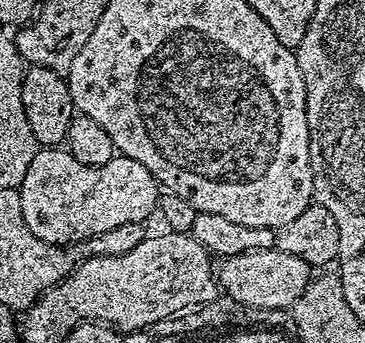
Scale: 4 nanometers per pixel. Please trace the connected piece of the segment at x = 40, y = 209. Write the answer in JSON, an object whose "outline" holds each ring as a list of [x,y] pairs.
{"outline":[[[45,146],[37,151],[35,158],[31,158],[31,166],[27,166],[27,174],[23,174],[19,191],[23,202],[23,222],[27,222],[27,230],[31,230],[35,238],[43,238],[43,242],[62,246],[80,245],[93,236],[115,230],[115,226],[148,221],[148,216],[152,212],[154,215],[159,208],[159,185],[147,166],[120,154],[115,154],[99,166],[87,166],[61,146]]]}

